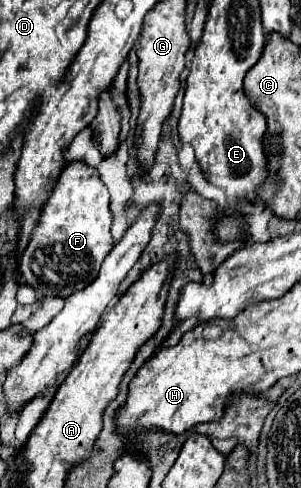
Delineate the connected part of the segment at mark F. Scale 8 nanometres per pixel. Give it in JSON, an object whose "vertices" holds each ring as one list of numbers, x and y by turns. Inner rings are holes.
{"vertices":[[84,161,68,163,56,189,44,203,32,241,22,255,20,271,26,283,44,297,58,295,64,299,90,285,98,277,100,265,114,245,110,237,112,213,108,205,110,195,98,171]]}

